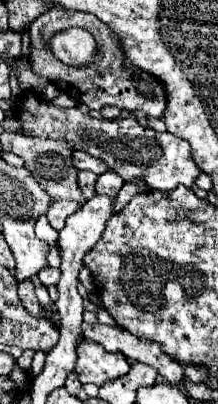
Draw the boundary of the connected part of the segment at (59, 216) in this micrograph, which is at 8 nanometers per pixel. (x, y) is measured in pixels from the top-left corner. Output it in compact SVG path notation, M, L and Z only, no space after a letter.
M68 199L56 201L56 203L52 203L50 209L48 209L48 221L50 221L50 225L52 225L56 231L62 231L66 217L72 215L72 213L78 211L78 209L80 209L80 205L74 203L74 201L68 201Z

